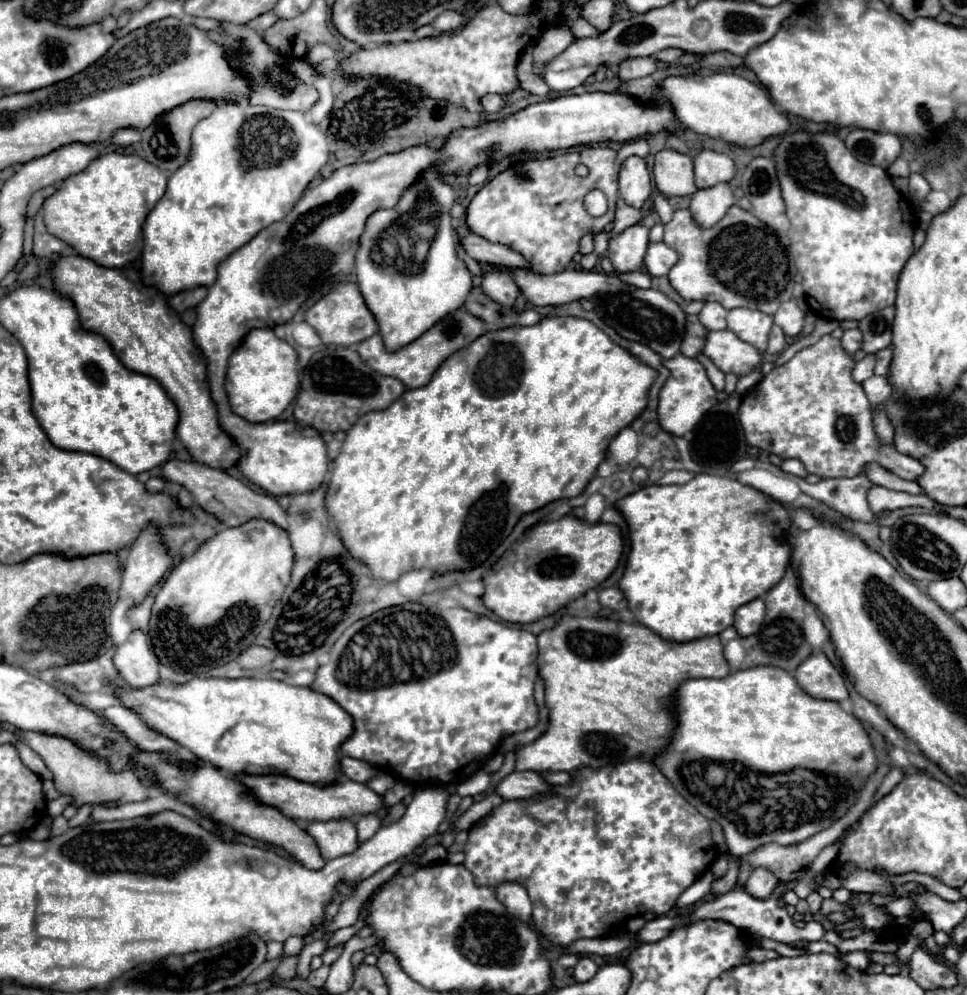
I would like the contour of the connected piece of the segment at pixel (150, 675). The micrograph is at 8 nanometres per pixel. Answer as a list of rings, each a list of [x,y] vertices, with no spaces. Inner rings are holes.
[[[132,630],[128,640],[116,646],[114,666],[132,688],[144,688],[160,680],[158,658],[152,650],[148,634],[142,630]]]

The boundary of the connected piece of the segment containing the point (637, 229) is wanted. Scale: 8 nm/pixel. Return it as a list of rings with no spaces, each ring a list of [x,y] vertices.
[[[632,224],[610,238],[606,256],[612,260],[614,270],[632,272],[642,266],[640,260],[644,258],[646,246],[648,246],[648,228],[644,224]]]

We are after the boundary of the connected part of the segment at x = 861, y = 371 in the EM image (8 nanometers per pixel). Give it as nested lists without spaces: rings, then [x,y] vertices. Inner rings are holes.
[[[866,354],[860,362],[856,362],[852,378],[856,382],[864,382],[866,378],[870,378],[874,374],[874,362],[876,362],[876,356],[874,354]]]

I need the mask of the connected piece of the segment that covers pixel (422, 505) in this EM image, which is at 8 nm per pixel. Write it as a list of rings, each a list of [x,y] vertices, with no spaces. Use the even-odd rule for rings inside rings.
[[[546,316],[534,326],[510,326],[494,332],[486,332],[472,344],[454,352],[446,358],[432,380],[414,390],[406,390],[398,400],[394,400],[384,410],[372,410],[360,416],[360,420],[348,430],[346,440],[340,448],[338,458],[332,462],[326,508],[338,522],[338,534],[344,546],[354,558],[360,558],[368,568],[370,576],[378,580],[398,580],[402,572],[412,568],[430,568],[436,572],[448,570],[470,570],[482,564],[492,550],[512,532],[516,522],[526,514],[534,512],[548,502],[560,498],[574,498],[582,494],[586,484],[594,478],[598,464],[604,460],[610,440],[646,408],[648,390],[654,384],[658,372],[648,364],[640,362],[622,346],[614,344],[608,334],[604,334],[596,324],[586,318],[576,316]]]

